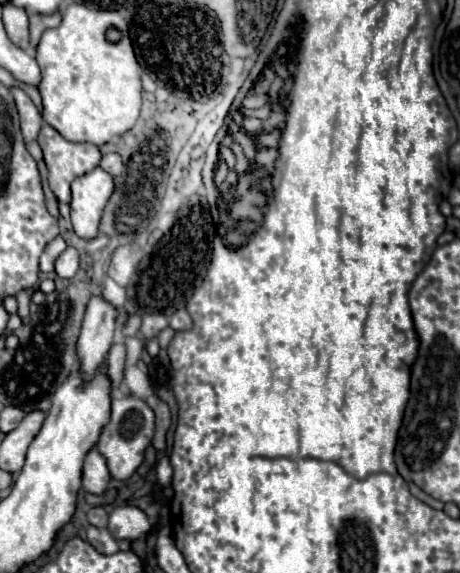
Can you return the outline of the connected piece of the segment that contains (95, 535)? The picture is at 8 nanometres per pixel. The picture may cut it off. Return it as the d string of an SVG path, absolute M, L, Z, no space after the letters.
M88 526L86 536L88 536L88 542L90 542L100 554L114 554L114 552L118 552L118 542L110 536L110 532L108 532L106 528Z

